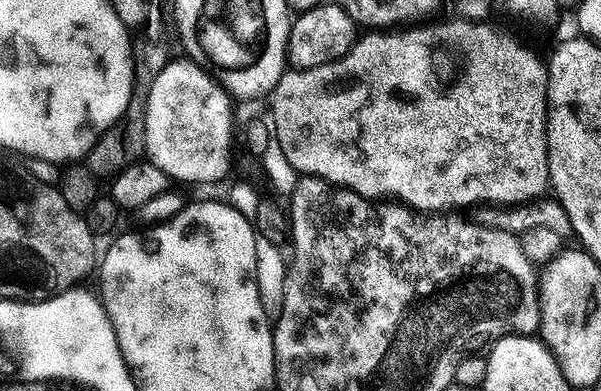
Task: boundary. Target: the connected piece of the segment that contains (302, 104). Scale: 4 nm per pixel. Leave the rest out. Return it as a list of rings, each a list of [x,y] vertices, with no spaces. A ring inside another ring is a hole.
[[[449,20],[446,24],[433,23],[425,22],[420,26],[408,27],[406,30],[369,30],[358,35],[356,43],[353,44],[353,50],[335,62],[327,62],[323,66],[315,66],[314,68],[286,70],[271,93],[271,101],[273,100],[271,127],[275,133],[275,142],[280,145],[283,154],[287,154],[287,162],[291,162],[293,169],[301,176],[317,176],[320,180],[328,180],[330,184],[344,186],[348,191],[361,198],[396,198],[400,203],[426,214],[437,214],[442,210],[461,210],[464,204],[521,204],[524,200],[533,200],[536,196],[543,195],[550,187],[549,158],[545,145],[545,119],[549,116],[549,70],[546,61],[542,57],[540,60],[527,45],[520,44],[515,37],[508,36],[507,33],[500,32],[499,29],[492,28],[489,24],[476,24],[473,20]]]

